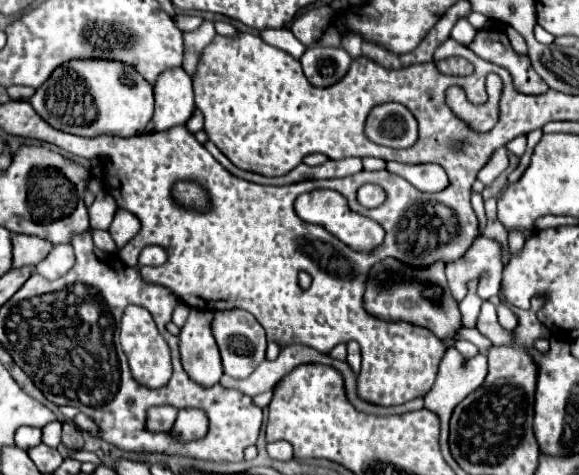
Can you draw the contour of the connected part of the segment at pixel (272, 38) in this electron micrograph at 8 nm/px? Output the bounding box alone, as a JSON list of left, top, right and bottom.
[259,28,307,60]

